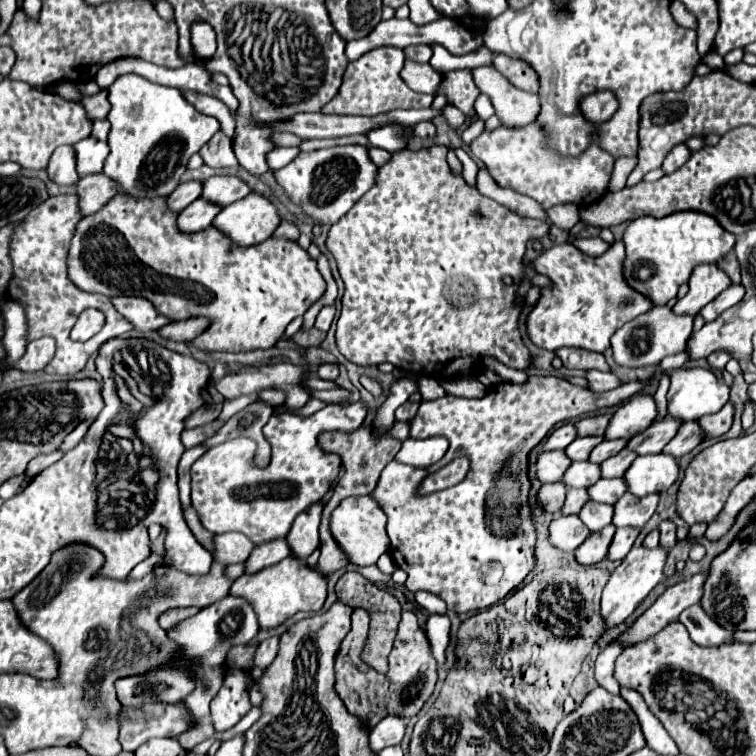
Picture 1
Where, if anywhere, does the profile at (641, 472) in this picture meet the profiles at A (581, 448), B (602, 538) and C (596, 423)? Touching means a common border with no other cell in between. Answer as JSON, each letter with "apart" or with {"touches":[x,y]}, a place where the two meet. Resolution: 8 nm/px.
{"A":"apart","B":"apart","C":"apart"}

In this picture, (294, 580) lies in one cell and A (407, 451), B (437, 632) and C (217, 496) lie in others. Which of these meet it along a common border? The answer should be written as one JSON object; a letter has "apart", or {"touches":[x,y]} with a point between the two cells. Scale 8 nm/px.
{"A":"apart","B":"apart","C":"apart"}

